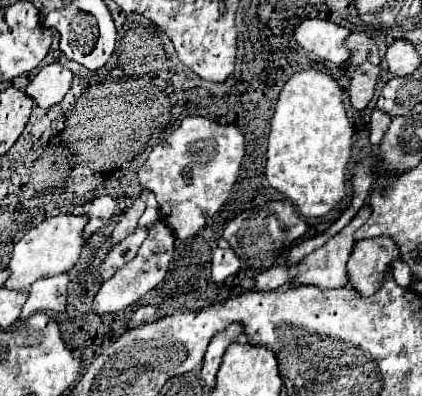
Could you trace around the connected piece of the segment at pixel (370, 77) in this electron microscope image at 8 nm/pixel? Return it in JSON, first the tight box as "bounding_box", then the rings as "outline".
{"bounding_box":[348,64,380,110],"outline":[[[362,64],[356,68],[356,74],[348,86],[348,96],[356,110],[364,110],[370,102],[376,86],[376,74],[380,74],[380,68],[374,64]]]}

